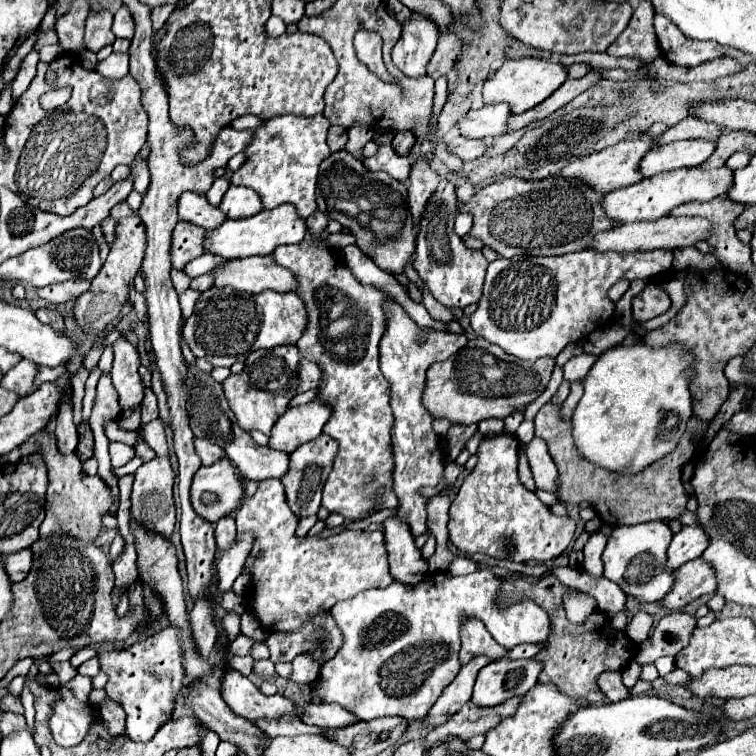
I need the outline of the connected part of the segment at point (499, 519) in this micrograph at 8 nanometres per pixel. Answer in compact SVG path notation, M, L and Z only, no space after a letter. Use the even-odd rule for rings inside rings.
M510 433L482 437L478 463L464 479L450 507L450 541L462 553L486 553L496 559L530 563L556 559L574 541L576 523L568 517L556 517L520 483L518 445L518 437Z

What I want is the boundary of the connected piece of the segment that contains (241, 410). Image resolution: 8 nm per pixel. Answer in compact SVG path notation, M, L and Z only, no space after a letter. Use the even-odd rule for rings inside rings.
M280 345L274 349L256 349L252 351L252 355L248 355L244 371L238 375L230 375L222 383L230 409L234 411L236 421L244 431L260 429L262 433L270 435L272 425L286 411L290 399L296 395L298 361L300 361L300 353L294 345Z

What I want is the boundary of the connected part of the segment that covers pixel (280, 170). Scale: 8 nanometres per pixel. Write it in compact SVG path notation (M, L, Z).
M278 115L268 119L260 129L256 129L252 143L246 147L246 163L232 175L232 185L252 187L260 199L264 209L274 209L282 203L290 203L296 207L296 213L306 219L316 211L316 181L318 167L330 155L330 147L326 145L328 119L324 115L302 117L302 115Z

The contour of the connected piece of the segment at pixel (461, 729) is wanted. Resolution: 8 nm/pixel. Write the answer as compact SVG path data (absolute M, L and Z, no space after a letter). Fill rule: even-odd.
M514 697L510 701L504 701L496 707L476 707L474 703L466 703L456 715L450 715L446 723L440 727L434 727L426 737L426 751L430 747L436 747L444 743L450 737L458 737L462 741L472 739L474 735L486 733L490 727L496 727L500 719L506 715L512 715L520 703L520 697Z

